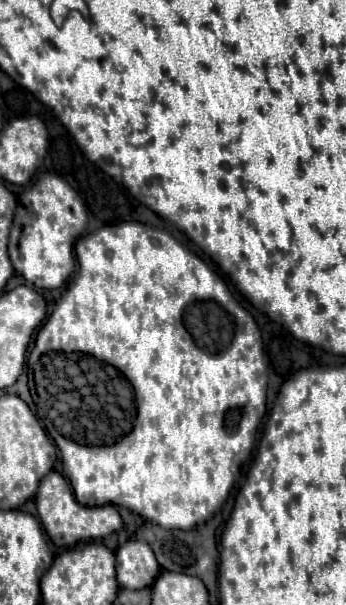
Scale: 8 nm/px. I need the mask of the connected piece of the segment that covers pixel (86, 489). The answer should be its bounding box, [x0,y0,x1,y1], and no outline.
[27,222,267,530]

